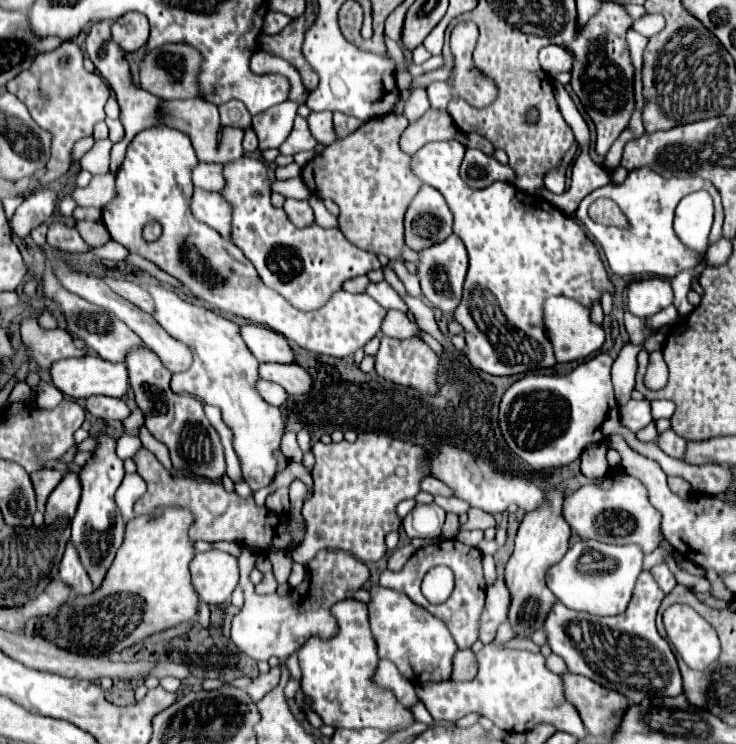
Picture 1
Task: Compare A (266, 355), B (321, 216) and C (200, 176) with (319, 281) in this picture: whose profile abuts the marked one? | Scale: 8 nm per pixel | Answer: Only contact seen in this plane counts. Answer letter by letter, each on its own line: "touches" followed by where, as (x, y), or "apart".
A: apart
B: touches (324, 226)
C: touches (224, 177)

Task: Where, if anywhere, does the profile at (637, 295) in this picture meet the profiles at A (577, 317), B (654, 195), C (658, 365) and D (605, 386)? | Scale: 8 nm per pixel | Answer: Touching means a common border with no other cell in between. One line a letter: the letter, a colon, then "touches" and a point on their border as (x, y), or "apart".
A: apart
B: touches (654, 275)
C: apart
D: apart

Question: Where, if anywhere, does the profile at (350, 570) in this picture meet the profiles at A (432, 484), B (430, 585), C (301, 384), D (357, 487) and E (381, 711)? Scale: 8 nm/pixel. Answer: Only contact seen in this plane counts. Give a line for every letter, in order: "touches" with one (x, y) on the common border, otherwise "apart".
A: apart
B: apart
C: apart
D: touches (341, 550)
E: touches (337, 625)

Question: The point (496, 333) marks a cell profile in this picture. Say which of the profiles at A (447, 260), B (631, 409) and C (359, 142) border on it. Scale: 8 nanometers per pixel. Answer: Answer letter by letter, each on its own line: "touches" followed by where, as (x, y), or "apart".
A: touches (466, 270)
B: apart
C: touches (412, 172)

